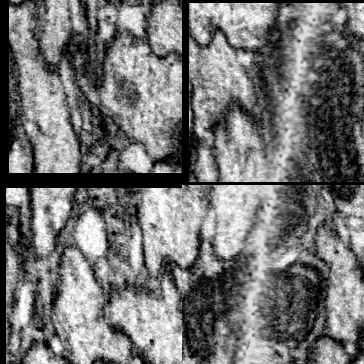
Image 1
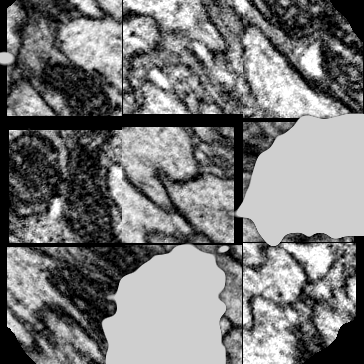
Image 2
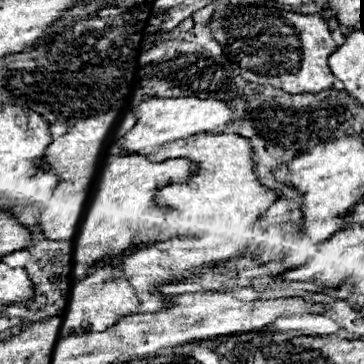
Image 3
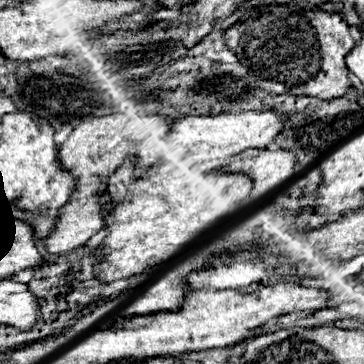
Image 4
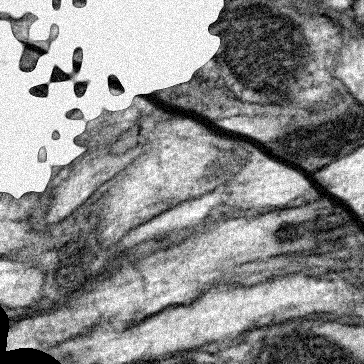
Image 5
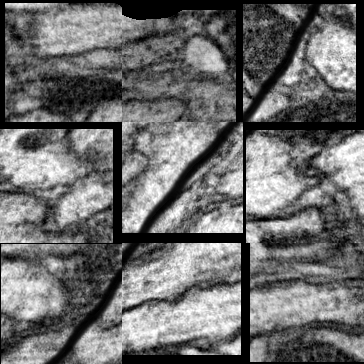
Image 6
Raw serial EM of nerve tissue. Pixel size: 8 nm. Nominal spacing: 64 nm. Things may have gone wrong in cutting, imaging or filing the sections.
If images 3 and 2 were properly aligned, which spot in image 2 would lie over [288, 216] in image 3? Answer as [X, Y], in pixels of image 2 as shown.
[141, 55]

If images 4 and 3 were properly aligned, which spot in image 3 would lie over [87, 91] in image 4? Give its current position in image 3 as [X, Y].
[78, 79]

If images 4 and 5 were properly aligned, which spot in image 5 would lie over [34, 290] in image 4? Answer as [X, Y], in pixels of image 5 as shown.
[21, 268]

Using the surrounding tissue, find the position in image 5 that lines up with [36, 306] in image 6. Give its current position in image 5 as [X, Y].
[30, 293]

